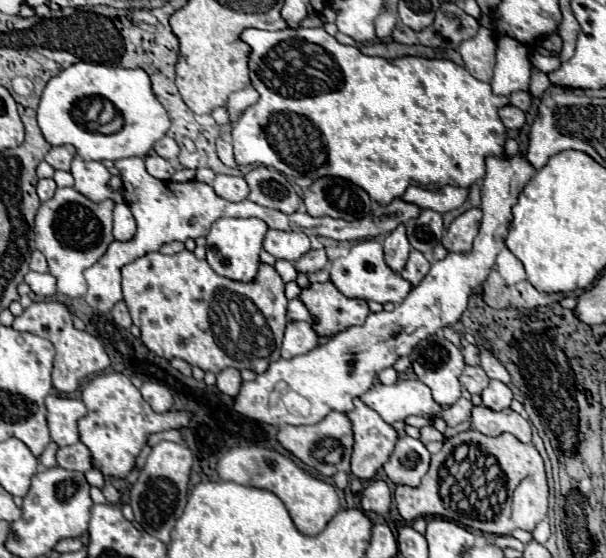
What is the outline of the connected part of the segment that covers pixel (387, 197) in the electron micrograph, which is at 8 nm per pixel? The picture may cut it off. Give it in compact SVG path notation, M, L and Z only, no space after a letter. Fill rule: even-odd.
M322 27L312 29L282 29L282 31L260 31L260 29L246 29L242 33L242 39L252 47L250 53L250 79L254 89L260 93L258 103L248 107L238 123L234 123L232 129L232 145L234 145L234 159L238 165L266 165L274 167L280 173L296 179L298 175L306 175L310 179L318 177L340 177L356 183L362 187L376 203L386 205L396 197L402 197L408 187L416 185L422 189L440 189L444 185L454 187L470 187L478 179L484 177L484 159L486 157L500 157L504 155L504 141L506 141L506 127L502 119L498 117L498 111L508 105L508 97L496 97L492 93L492 87L484 81L474 79L464 67L448 61L448 59L424 59L424 57L400 57L400 59L382 59L382 57L366 57L358 51L358 47L346 47L340 45L332 35L328 35ZM274 113L296 113L302 117L272 117Z

